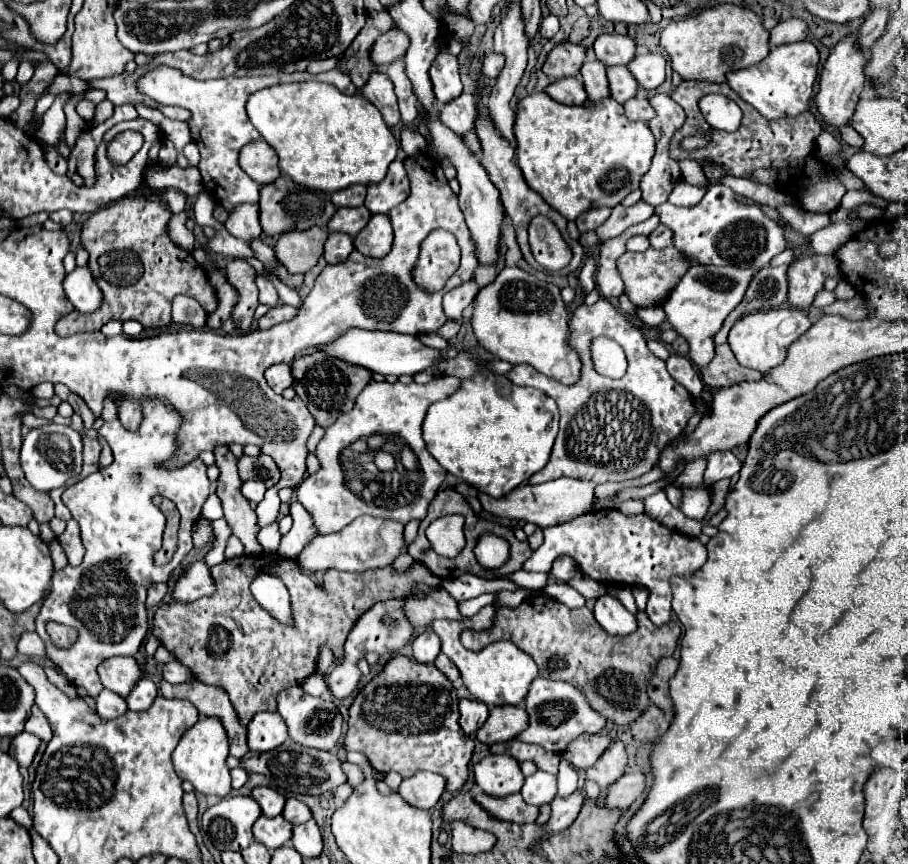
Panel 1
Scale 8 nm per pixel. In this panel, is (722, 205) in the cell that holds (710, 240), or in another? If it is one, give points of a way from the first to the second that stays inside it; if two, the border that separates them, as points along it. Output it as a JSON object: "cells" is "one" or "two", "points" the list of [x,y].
{"cells":"one","points":[[718,223]]}

